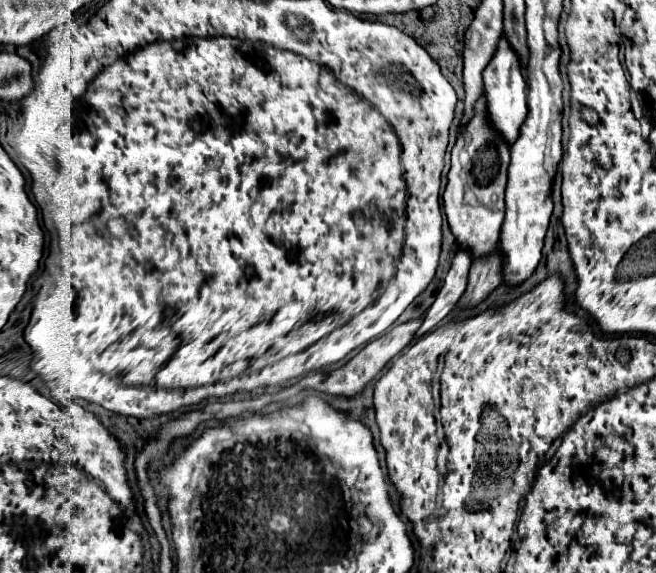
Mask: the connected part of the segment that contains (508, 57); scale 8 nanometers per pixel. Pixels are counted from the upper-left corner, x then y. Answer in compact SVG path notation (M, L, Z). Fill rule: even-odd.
M503 35L493 59L483 71L485 81L485 95L489 101L489 117L493 121L493 127L505 135L505 141L513 143L519 137L519 127L527 115L527 81L523 75L523 65L519 59L519 53L511 47L507 37Z

